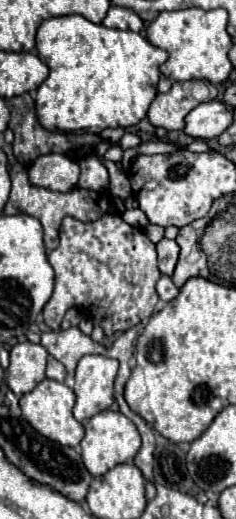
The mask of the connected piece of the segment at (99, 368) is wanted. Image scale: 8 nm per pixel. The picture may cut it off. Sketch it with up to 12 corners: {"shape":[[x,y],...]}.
{"shape":[[82,356],[74,418],[84,422],[114,402],[118,360]]}

